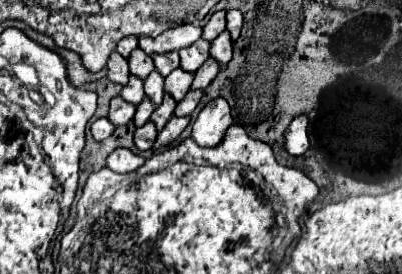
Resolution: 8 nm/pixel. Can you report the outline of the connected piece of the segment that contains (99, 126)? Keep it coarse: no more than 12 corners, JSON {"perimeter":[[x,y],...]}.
{"perimeter":[[107,118],[91,124],[93,140],[101,142],[113,134],[113,124]]}

